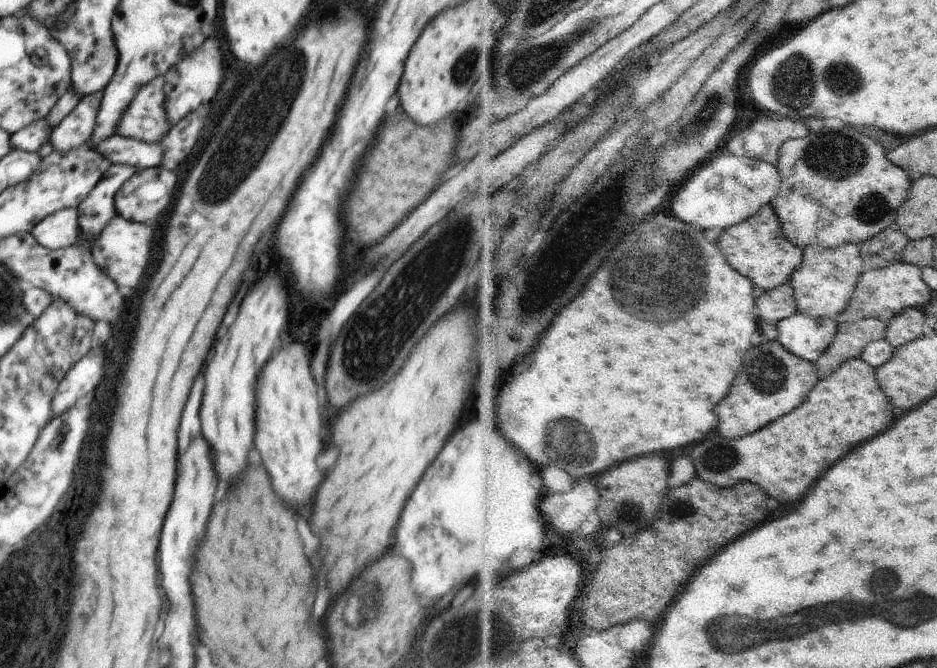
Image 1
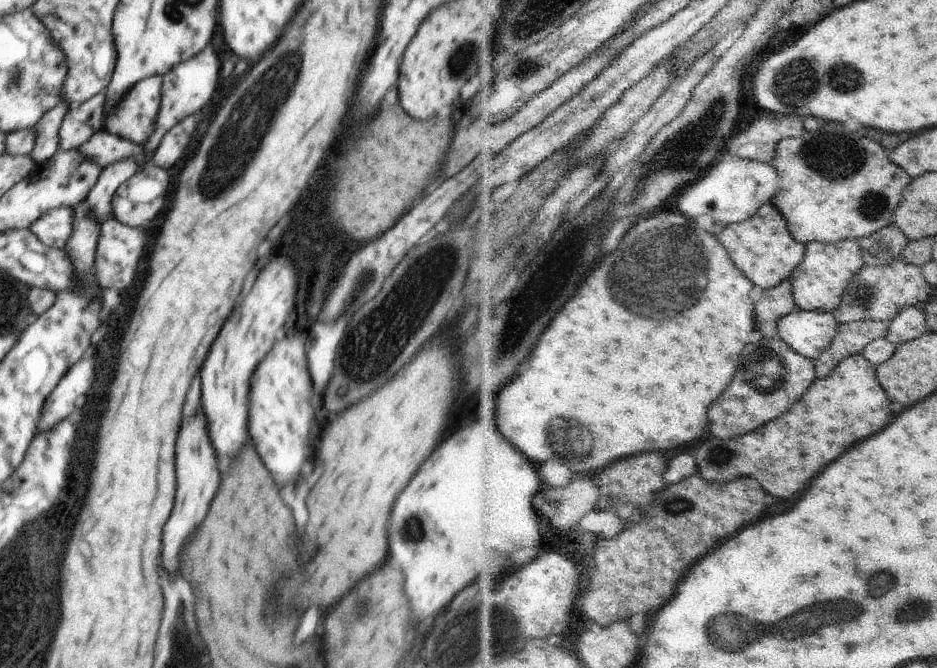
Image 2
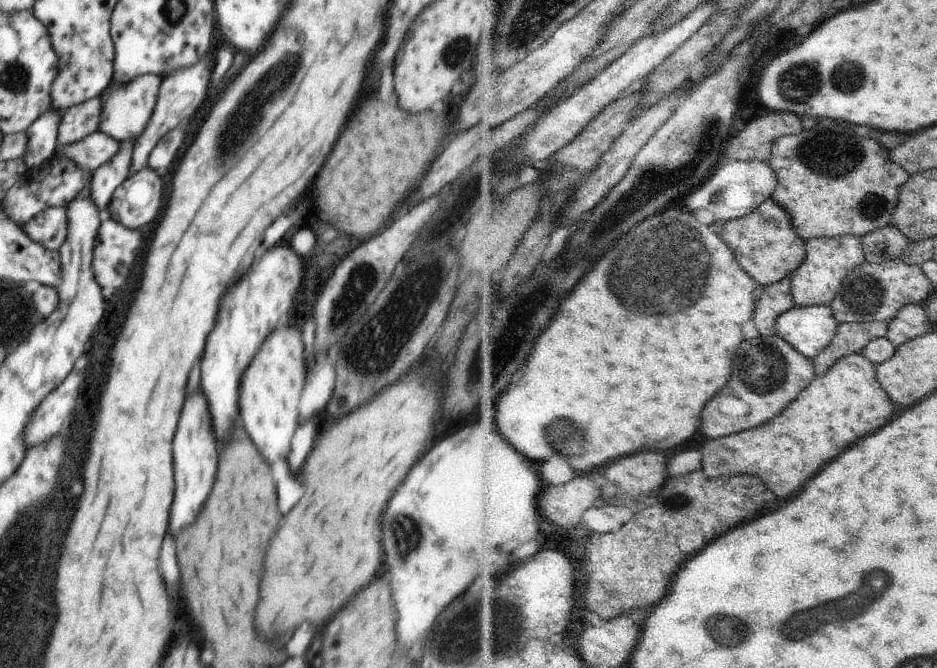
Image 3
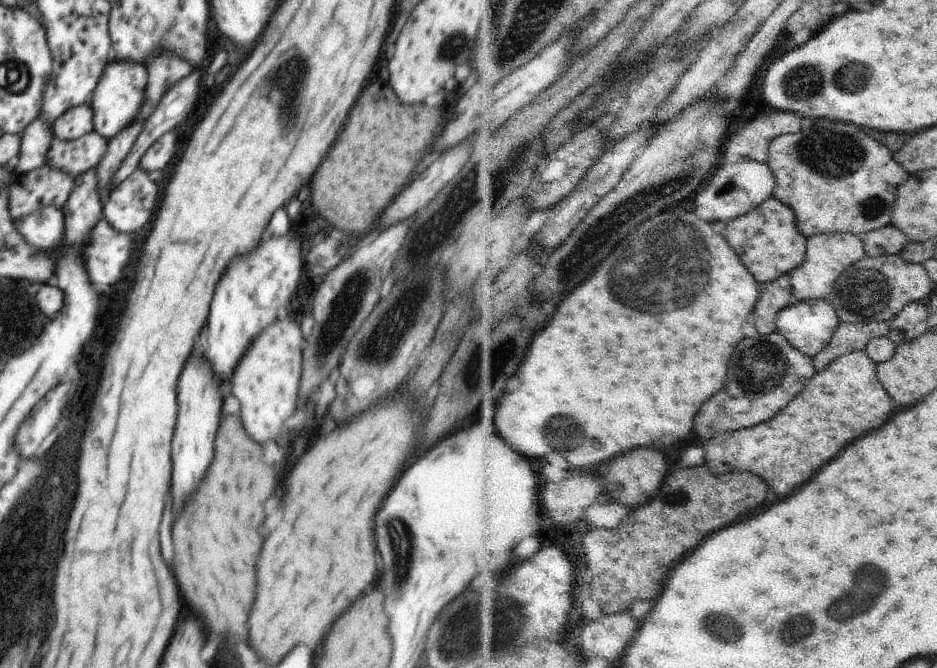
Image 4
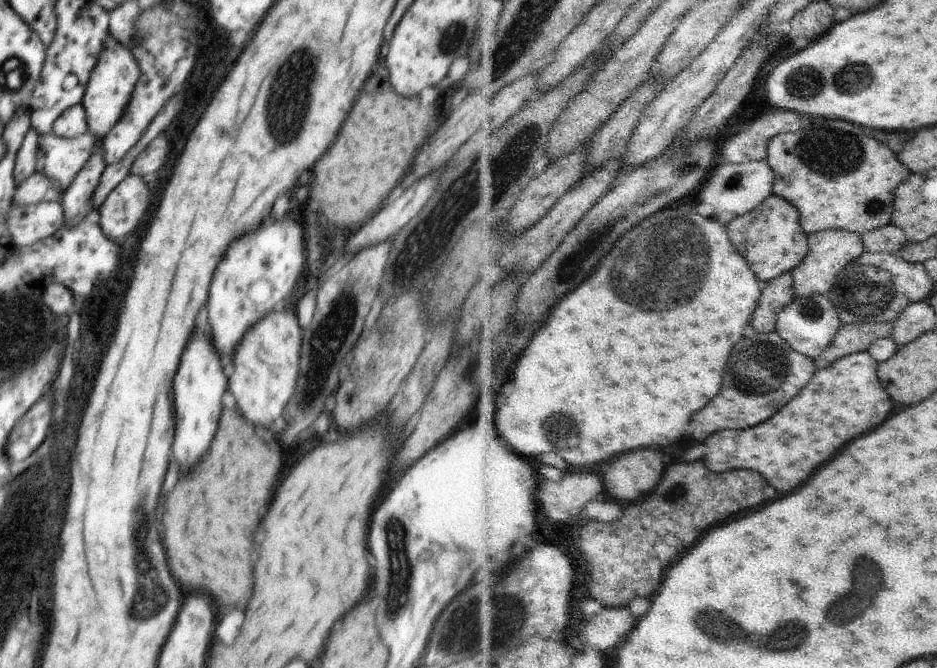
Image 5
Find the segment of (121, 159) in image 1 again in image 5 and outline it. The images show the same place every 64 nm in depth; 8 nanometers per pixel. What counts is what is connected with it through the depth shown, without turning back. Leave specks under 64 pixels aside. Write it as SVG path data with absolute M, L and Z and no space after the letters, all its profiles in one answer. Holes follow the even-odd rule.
M88 131L71 139L54 133L40 136L35 173L44 174L46 178L60 184L60 190L66 194L79 170L98 148L98 142L100 140Z

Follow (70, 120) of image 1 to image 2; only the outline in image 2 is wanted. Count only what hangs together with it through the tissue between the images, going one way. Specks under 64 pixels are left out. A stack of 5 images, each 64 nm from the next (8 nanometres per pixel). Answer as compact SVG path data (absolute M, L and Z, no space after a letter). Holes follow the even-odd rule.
M105 91L82 104L71 106L58 131L58 146L63 151L75 150L96 132L103 129Z

